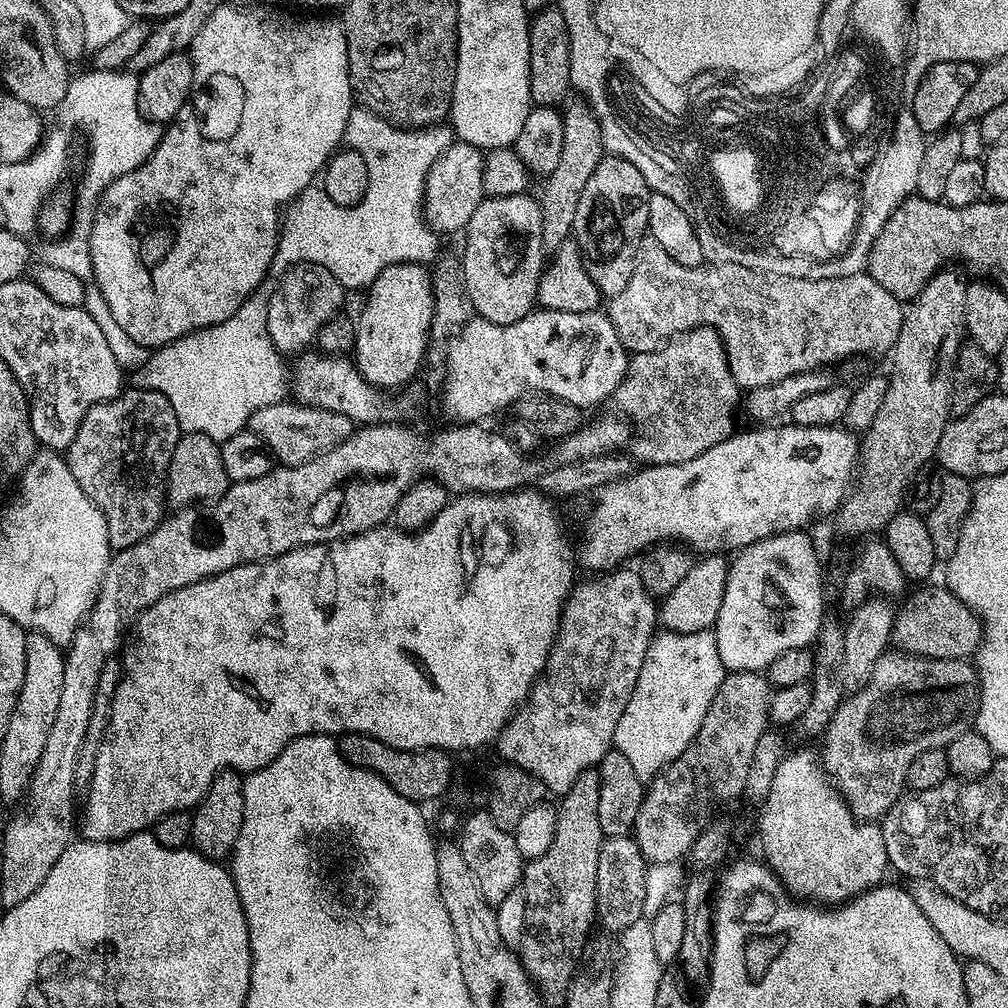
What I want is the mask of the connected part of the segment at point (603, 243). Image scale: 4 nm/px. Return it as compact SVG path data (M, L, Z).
M605 154L600 159L594 174L590 174L590 182L586 182L586 190L580 192L572 236L584 257L584 269L601 297L616 296L626 287L626 282L630 282L640 239L648 230L651 197L652 192L646 178L642 178L642 170L638 170L634 162L615 154Z

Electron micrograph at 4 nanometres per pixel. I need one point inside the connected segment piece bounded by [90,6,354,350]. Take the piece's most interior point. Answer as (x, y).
(179, 244)

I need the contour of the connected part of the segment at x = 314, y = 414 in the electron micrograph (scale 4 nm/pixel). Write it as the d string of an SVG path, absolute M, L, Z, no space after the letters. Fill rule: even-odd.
M281 402L256 410L248 419L247 426L247 431L258 434L258 438L262 438L266 446L270 446L272 455L281 465L305 464L308 460L321 456L323 452L329 452L334 446L346 442L346 438L350 438L358 427L355 420L346 418L346 414L299 402L288 403Z

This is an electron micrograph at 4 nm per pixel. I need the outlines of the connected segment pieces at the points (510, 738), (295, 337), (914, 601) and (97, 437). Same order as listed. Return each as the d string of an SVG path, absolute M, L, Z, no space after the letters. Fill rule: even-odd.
M632 566L609 571L603 578L592 578L596 580L573 587L560 619L560 633L556 635L542 675L533 684L526 703L500 731L498 745L504 755L501 757L537 776L549 793L568 792L581 774L595 769L600 759L613 751L616 727L626 710L626 702L630 702L630 694L634 694L642 662L657 635L657 601L644 585L639 571L628 567Z
M300 264L291 268L272 291L268 303L266 330L270 330L270 342L274 342L281 354L303 353L315 341L317 334L336 319L343 309L340 307L344 304L344 296L345 288L334 274L330 274L330 270L317 264Z
M947 586L924 588L916 592L895 613L891 643L909 656L925 656L931 660L968 660L975 657L984 642L984 625L974 610L966 606Z
M125 387L115 399L90 409L82 420L66 459L79 486L101 508L112 549L142 542L165 519L168 467L181 435L174 406L149 388Z

